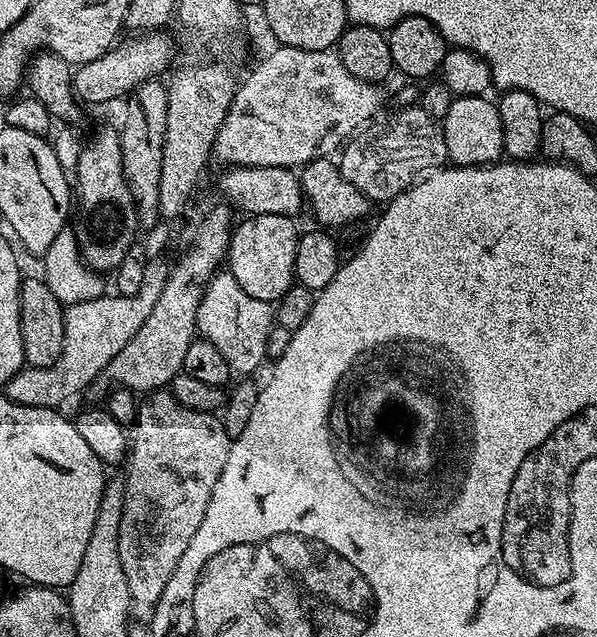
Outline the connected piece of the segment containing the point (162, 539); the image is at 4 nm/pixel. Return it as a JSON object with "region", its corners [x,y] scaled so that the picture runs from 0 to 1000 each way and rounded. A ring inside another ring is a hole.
{"region":[[[263,612],[243,628],[248,630],[233,636],[228,650],[228,680],[223,677],[218,684],[209,794],[204,801],[198,862],[223,943],[229,950],[258,951],[271,939],[271,929],[278,926],[291,895],[298,895],[298,882],[305,870],[312,870],[318,845],[325,845],[332,826],[338,826],[338,813],[345,813],[345,794],[352,794],[358,763],[365,763],[365,750],[372,750],[372,738],[379,732],[385,686],[367,651],[318,644],[296,631],[286,614]]]}

